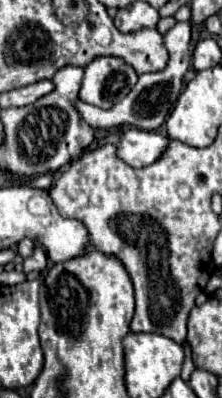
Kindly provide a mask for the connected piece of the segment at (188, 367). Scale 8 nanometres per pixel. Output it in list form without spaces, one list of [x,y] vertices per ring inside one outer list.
[[[187,340],[183,342],[183,350],[185,350],[185,362],[183,362],[181,378],[183,378],[185,382],[189,382],[189,376],[191,376],[191,372],[195,370],[195,364],[193,364],[193,360],[191,360],[191,350],[189,350],[189,342],[187,342]]]

